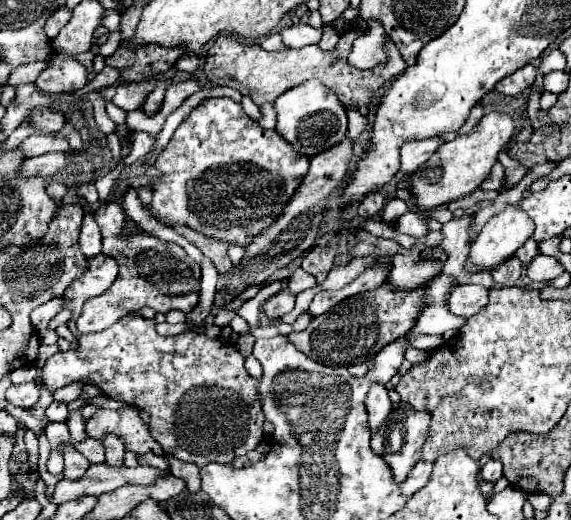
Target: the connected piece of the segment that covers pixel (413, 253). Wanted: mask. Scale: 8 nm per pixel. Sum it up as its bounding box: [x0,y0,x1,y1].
[390,248,438,290]

